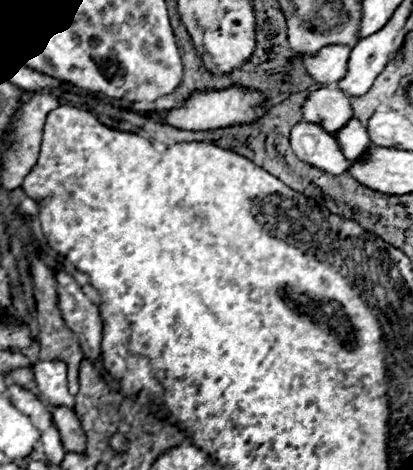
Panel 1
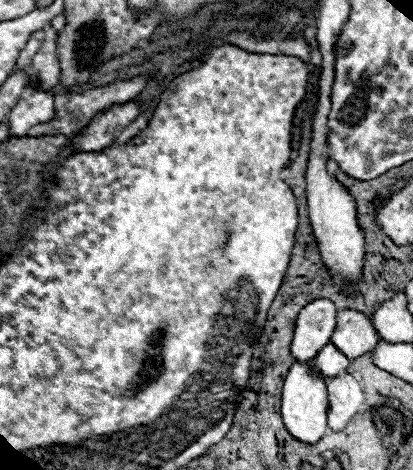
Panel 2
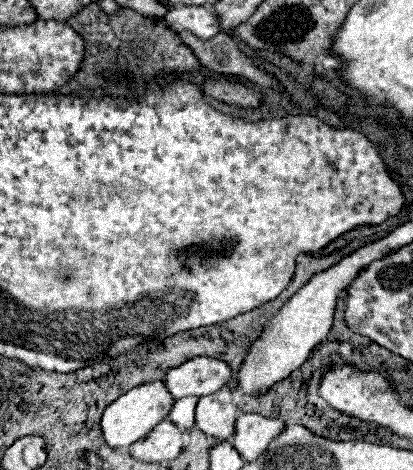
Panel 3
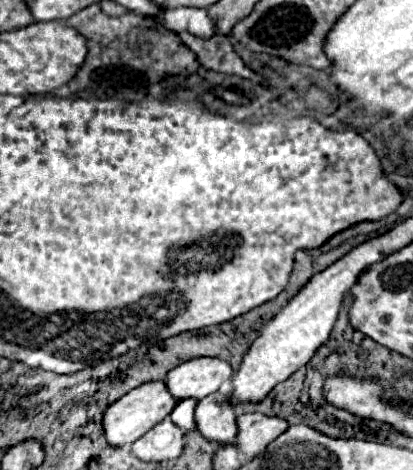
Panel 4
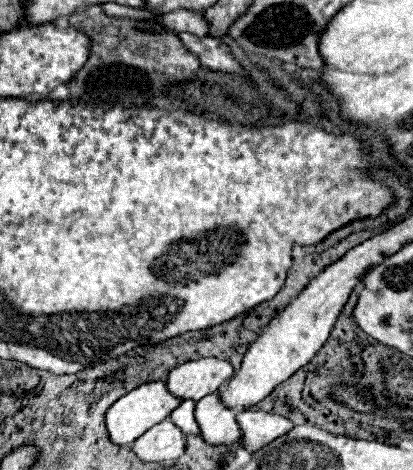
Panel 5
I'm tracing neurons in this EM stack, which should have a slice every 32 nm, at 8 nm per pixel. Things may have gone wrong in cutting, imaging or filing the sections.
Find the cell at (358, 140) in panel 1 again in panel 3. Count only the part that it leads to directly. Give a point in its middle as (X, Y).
(183, 413)

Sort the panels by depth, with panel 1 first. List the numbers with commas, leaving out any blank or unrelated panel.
1, 2, 3, 4, 5

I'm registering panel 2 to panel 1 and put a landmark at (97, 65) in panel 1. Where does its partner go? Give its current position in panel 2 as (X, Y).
(354, 97)

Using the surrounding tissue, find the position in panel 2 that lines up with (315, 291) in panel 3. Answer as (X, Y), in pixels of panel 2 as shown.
(317, 183)

